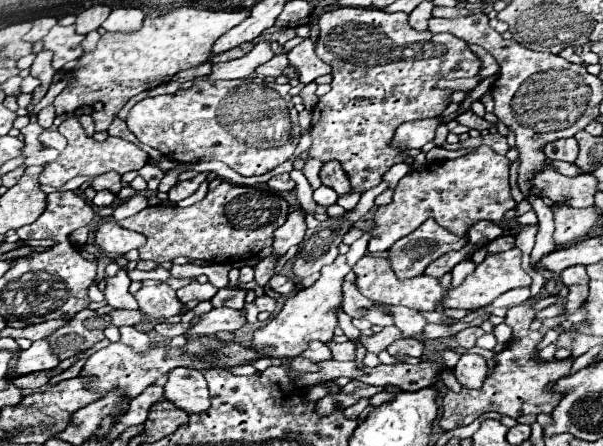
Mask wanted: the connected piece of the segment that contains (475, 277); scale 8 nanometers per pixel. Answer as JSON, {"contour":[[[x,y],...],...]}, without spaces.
{"contour":[[[515,247],[499,255],[489,255],[481,265],[477,265],[477,269],[459,287],[451,287],[449,293],[445,295],[445,307],[475,311],[493,303],[501,293],[515,289],[515,287],[523,287],[523,285],[531,285],[531,277],[521,267],[521,251]]]}

